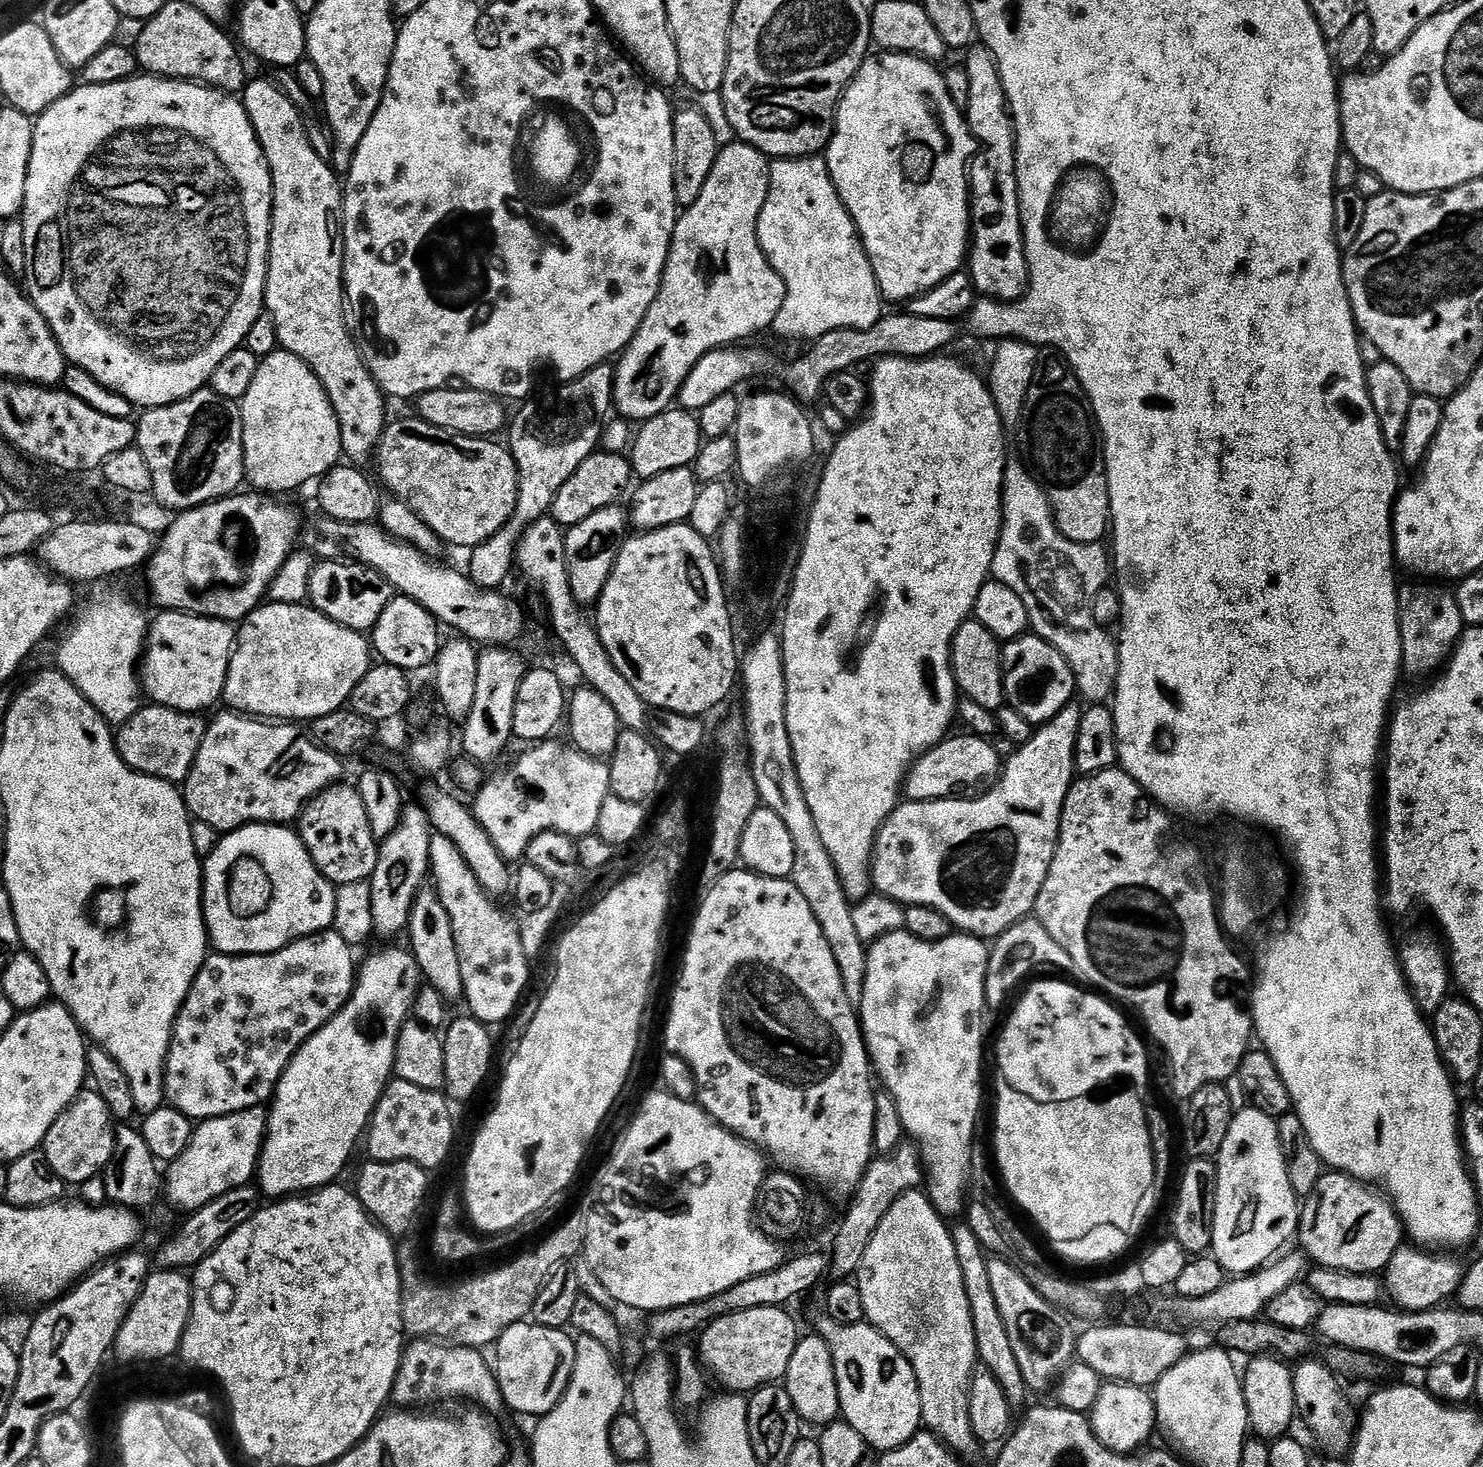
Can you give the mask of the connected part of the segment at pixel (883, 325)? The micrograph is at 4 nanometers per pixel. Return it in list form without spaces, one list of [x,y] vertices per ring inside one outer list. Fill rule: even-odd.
[[[905,314],[905,316],[881,315],[880,321],[870,326],[864,332],[856,328],[843,328],[834,330],[830,334],[821,336],[811,345],[812,348],[801,360],[796,360],[784,372],[784,380],[788,383],[787,391],[797,401],[812,400],[823,393],[824,385],[831,376],[837,376],[839,372],[847,372],[855,369],[855,364],[863,360],[871,361],[873,358],[885,356],[899,356],[901,358],[927,358],[939,353],[952,340],[953,321],[931,320]]]

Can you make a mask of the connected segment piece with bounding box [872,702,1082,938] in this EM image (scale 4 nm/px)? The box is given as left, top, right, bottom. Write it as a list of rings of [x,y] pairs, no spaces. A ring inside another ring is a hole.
[[[1073,702],[1067,704],[1057,716],[1046,724],[1041,724],[1033,731],[1032,737],[1019,745],[1012,757],[1005,759],[1002,764],[1002,779],[995,786],[987,789],[975,798],[949,798],[946,800],[908,800],[897,803],[896,808],[888,816],[876,836],[876,846],[872,853],[872,883],[879,895],[896,901],[901,906],[921,904],[933,908],[943,914],[953,929],[969,936],[995,938],[1010,930],[1010,926],[1019,920],[1033,915],[1036,899],[1042,890],[1042,882],[1046,882],[1046,874],[1050,870],[1050,862],[1056,853],[1056,844],[1060,841],[1060,815],[1068,797],[1068,791],[1074,783],[1074,757],[1078,742],[1078,726],[1080,725],[1081,705]]]

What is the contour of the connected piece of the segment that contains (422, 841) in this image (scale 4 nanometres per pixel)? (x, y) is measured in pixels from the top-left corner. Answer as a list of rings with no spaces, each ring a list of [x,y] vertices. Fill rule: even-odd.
[[[405,803],[404,813],[400,816],[400,824],[380,844],[378,866],[372,879],[373,933],[380,936],[396,936],[408,927],[408,919],[416,901],[416,895],[425,887],[424,879],[430,876],[430,846],[434,829],[428,821],[428,811],[419,803]]]

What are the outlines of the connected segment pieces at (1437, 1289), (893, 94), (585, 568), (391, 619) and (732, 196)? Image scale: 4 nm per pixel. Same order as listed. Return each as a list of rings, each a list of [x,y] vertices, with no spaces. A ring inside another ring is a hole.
[[[1401,1246],[1386,1267],[1386,1292],[1396,1299],[1395,1307],[1405,1312],[1426,1312],[1441,1307],[1457,1295],[1466,1275],[1465,1265],[1460,1265],[1452,1254],[1437,1254],[1420,1246]]]
[[[881,51],[879,54],[869,55],[865,60],[864,65],[856,71],[856,77],[848,84],[848,89],[845,90],[844,95],[840,98],[840,105],[836,108],[836,127],[832,134],[832,140],[828,143],[826,149],[826,159],[828,162],[828,169],[832,175],[834,186],[838,190],[838,194],[842,198],[842,202],[846,206],[846,210],[852,216],[852,221],[856,224],[856,230],[860,241],[864,243],[864,248],[868,252],[868,258],[872,261],[872,269],[876,275],[876,281],[880,287],[883,299],[888,300],[905,300],[911,302],[916,297],[921,296],[922,293],[928,292],[934,286],[938,286],[946,278],[950,278],[954,273],[961,271],[965,267],[966,261],[970,255],[970,237],[972,234],[972,209],[970,207],[970,161],[975,157],[978,151],[976,139],[972,136],[972,132],[968,129],[968,121],[965,113],[958,107],[954,106],[954,102],[950,98],[950,90],[946,90],[946,82],[944,81],[944,72],[941,71],[933,61],[921,60],[918,56],[907,56],[904,52],[885,52]]]
[[[617,502],[602,510],[594,510],[590,518],[582,518],[582,522],[571,525],[564,533],[570,586],[574,590],[574,598],[581,606],[592,606],[599,601],[620,553],[620,546],[630,535],[630,512],[622,505]]]
[[[396,594],[386,610],[382,610],[382,618],[378,618],[376,625],[370,629],[370,644],[383,663],[416,674],[419,668],[431,669],[435,665],[442,647],[440,631],[442,628],[436,617],[429,614],[421,604],[408,596]]]
[[[743,142],[736,144],[725,143],[716,154],[714,170],[710,170],[710,178],[706,178],[706,186],[702,186],[702,194],[698,194],[698,202],[694,206],[683,209],[679,213],[676,221],[676,229],[672,235],[672,245],[668,251],[668,261],[664,267],[664,277],[660,283],[658,294],[646,310],[646,318],[642,318],[642,326],[634,334],[634,338],[628,344],[627,348],[620,353],[618,363],[614,368],[614,383],[612,385],[612,398],[615,411],[617,413],[628,414],[624,412],[644,412],[643,414],[655,414],[666,412],[673,407],[674,401],[680,395],[682,382],[690,374],[690,370],[706,354],[710,354],[716,348],[726,348],[739,345],[741,342],[748,342],[751,336],[756,336],[759,332],[768,332],[772,327],[774,318],[778,318],[778,310],[782,310],[782,302],[786,298],[786,286],[782,278],[772,269],[762,246],[758,242],[758,218],[762,214],[762,206],[766,202],[766,194],[770,190],[770,170],[772,169],[769,157],[763,152],[759,152],[754,146]]]

